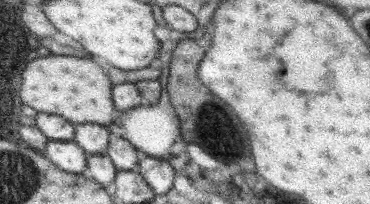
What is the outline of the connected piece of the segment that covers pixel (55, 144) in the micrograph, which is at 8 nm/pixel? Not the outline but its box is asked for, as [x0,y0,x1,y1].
[42,139,89,175]

